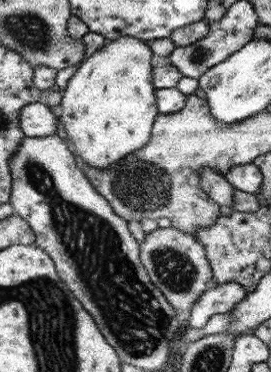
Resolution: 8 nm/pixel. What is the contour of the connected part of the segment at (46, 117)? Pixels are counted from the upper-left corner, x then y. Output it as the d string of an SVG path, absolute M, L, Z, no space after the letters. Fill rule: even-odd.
M43 101L25 106L19 116L20 127L27 137L42 138L57 133L57 118Z

